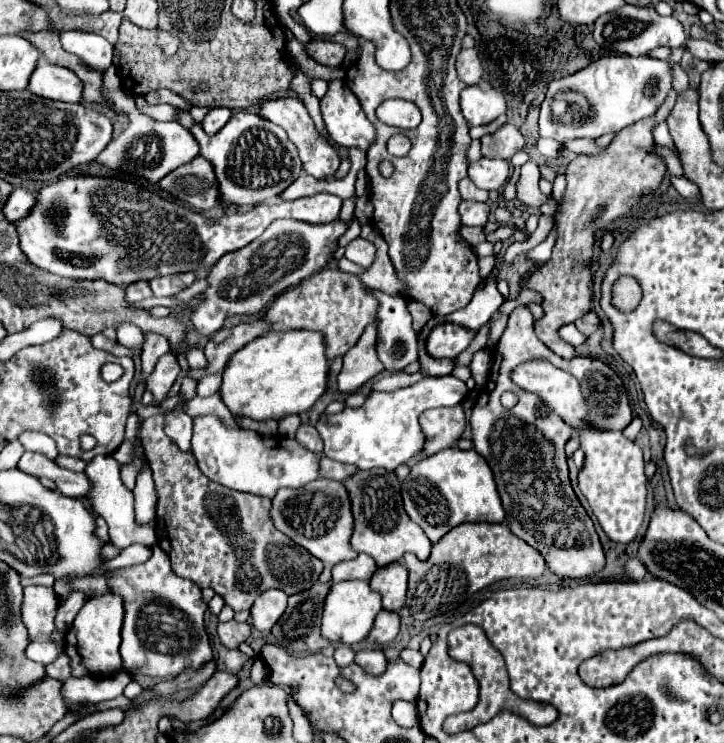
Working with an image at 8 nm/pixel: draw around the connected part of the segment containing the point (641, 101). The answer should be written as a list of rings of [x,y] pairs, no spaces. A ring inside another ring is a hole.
[[[602,56],[594,60],[590,66],[584,70],[566,76],[562,80],[554,80],[548,86],[546,100],[542,104],[548,106],[552,104],[552,98],[558,92],[564,90],[576,90],[578,94],[586,96],[592,108],[592,116],[584,124],[556,124],[552,120],[540,120],[540,136],[542,138],[552,138],[558,142],[570,140],[570,138],[600,138],[602,134],[608,132],[620,132],[622,128],[650,116],[656,112],[656,108],[664,102],[668,90],[672,88],[672,68],[664,60],[654,60],[650,56]],[[650,80],[656,80],[654,90],[650,88]]]

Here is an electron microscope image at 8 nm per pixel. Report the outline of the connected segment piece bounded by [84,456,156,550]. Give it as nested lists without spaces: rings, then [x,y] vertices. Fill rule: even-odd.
[[[96,456],[92,462],[88,462],[84,470],[86,478],[90,480],[90,492],[86,496],[90,508],[94,514],[102,516],[108,524],[108,544],[116,548],[126,548],[130,544],[144,544],[144,546],[154,546],[156,544],[156,532],[154,532],[154,522],[138,526],[134,522],[134,494],[128,490],[122,480],[120,480],[120,464],[112,456]]]

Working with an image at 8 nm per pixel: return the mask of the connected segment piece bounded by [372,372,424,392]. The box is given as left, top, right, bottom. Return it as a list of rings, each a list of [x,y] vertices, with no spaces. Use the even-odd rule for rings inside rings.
[[[400,372],[400,374],[388,374],[388,376],[384,376],[384,378],[380,378],[380,380],[376,380],[374,384],[372,384],[372,392],[390,392],[390,390],[396,390],[396,388],[402,388],[402,386],[408,386],[408,384],[414,384],[416,380],[422,380],[424,376],[420,374],[420,372],[416,372],[416,374],[404,374],[404,372]]]

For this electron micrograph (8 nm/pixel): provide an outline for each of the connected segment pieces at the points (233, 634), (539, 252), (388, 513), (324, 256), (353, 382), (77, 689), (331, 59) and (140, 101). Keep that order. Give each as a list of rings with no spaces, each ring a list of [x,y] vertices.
[[[230,620],[230,622],[226,622],[226,624],[218,624],[220,642],[222,642],[226,648],[236,648],[236,644],[246,642],[246,638],[250,636],[250,630],[252,630],[252,626],[250,626],[248,622]]]
[[[554,226],[550,231],[550,234],[547,236],[546,240],[541,242],[539,245],[529,250],[525,255],[528,259],[537,262],[545,263],[548,261],[552,254],[552,249],[555,245],[556,238],[556,227]]]
[[[384,468],[360,470],[352,478],[348,478],[344,484],[352,500],[354,534],[350,542],[356,552],[364,552],[372,556],[380,568],[400,562],[406,552],[416,554],[420,560],[428,560],[432,542],[422,532],[422,528],[414,524],[404,512],[402,496],[400,496],[400,480],[396,478],[394,472],[388,472]]]
[[[336,218],[328,224],[308,224],[298,220],[274,220],[260,238],[252,244],[224,254],[208,272],[208,288],[204,290],[206,302],[192,310],[194,328],[212,336],[218,332],[226,318],[234,314],[262,314],[280,292],[300,284],[300,280],[320,272],[334,256],[338,238],[348,230],[348,222]]]
[[[376,322],[368,324],[360,340],[344,354],[344,366],[338,374],[340,392],[352,394],[384,368],[376,356]]]
[[[124,670],[112,678],[92,678],[92,676],[74,678],[72,676],[64,682],[62,694],[64,694],[66,706],[70,706],[72,702],[78,704],[80,700],[96,704],[96,702],[104,702],[120,696],[128,682],[130,682],[130,674]]]
[[[310,40],[306,44],[306,50],[314,62],[324,64],[324,66],[340,66],[344,60],[344,54],[346,54],[344,44],[316,42],[316,40]]]
[[[144,96],[136,98],[136,106],[138,106],[138,110],[140,110],[142,114],[148,114],[148,116],[152,116],[152,118],[156,118],[156,120],[176,120],[176,116],[178,116],[178,108],[176,108],[176,106],[172,106],[172,104],[146,106]]]

